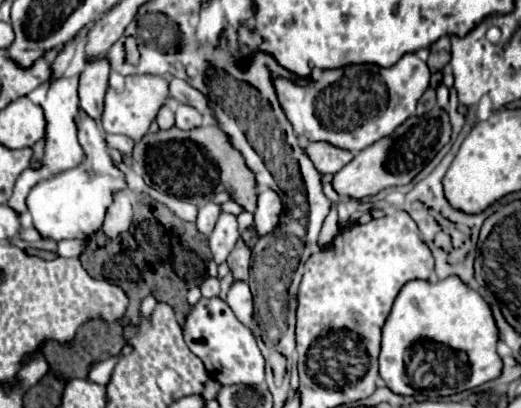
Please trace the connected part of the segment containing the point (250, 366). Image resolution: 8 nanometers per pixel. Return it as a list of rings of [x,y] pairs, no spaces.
[[[202,298],[186,316],[184,340],[188,348],[204,362],[210,376],[220,384],[248,384],[256,386],[264,382],[264,356],[256,344],[252,332],[240,324],[234,312],[220,298]]]

